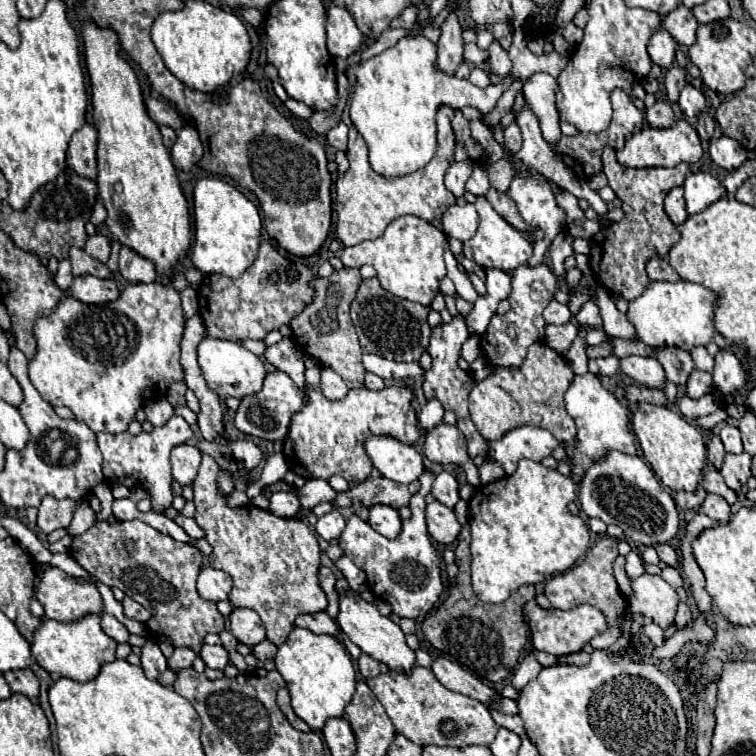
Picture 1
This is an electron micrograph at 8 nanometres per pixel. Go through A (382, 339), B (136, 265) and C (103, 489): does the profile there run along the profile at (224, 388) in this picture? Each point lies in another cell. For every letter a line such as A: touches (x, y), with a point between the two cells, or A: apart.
A: apart
B: apart
C: apart

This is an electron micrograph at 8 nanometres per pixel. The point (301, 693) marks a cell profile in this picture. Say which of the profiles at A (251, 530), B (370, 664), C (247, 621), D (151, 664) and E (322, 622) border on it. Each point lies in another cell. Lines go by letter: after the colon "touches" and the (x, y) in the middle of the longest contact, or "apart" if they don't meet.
A: touches (286, 637)
B: touches (356, 668)
C: apart
D: apart
E: touches (315, 632)

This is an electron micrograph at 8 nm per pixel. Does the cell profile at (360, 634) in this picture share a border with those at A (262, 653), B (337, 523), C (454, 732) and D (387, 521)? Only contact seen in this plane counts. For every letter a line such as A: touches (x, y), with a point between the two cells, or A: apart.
A: apart
B: apart
C: touches (401, 672)
D: apart

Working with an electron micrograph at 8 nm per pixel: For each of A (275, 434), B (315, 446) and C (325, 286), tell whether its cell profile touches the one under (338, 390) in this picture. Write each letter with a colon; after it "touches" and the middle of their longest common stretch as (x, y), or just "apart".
A: apart
B: touches (329, 398)
C: touches (339, 375)

